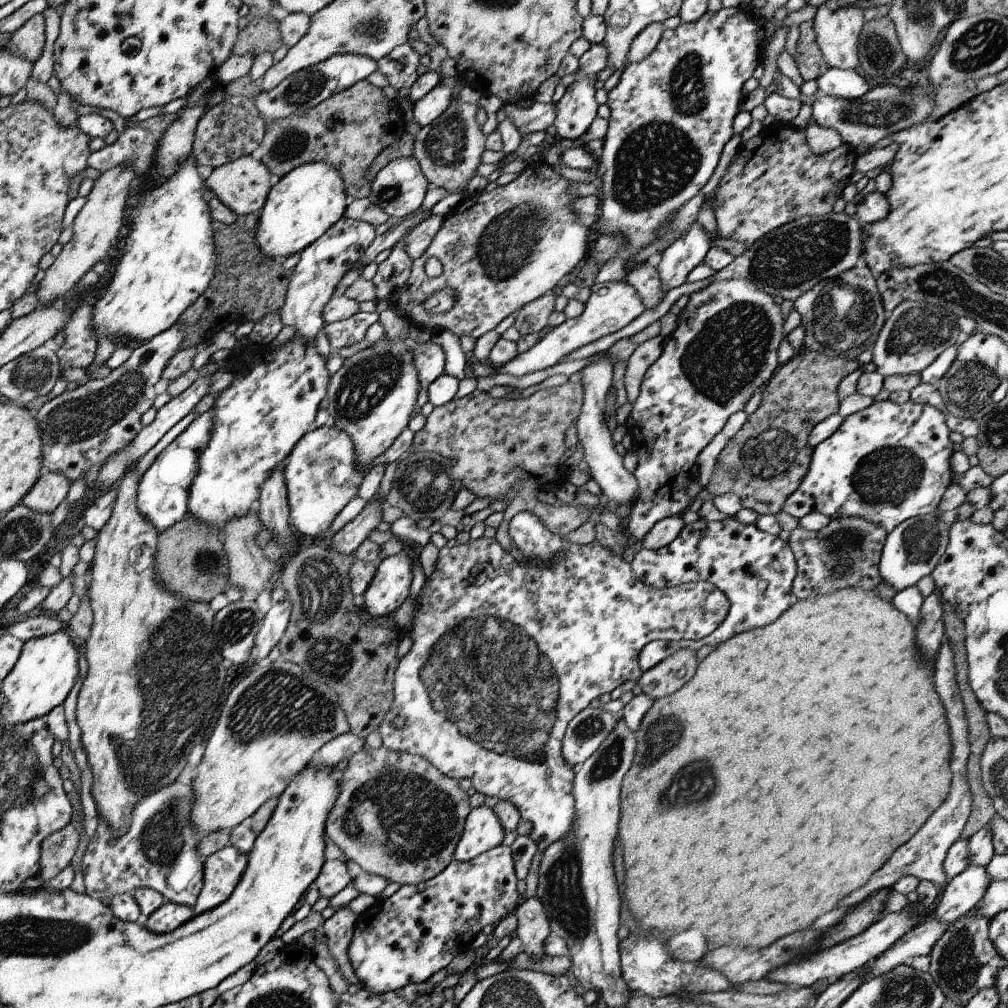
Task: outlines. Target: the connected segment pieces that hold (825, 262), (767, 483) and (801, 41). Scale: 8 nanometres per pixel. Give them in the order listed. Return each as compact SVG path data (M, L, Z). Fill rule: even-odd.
M841 206L826 218L806 215L749 244L742 254L713 275L714 281L746 279L770 296L782 296L784 301L794 302L818 283L832 280L857 264L863 264L862 233L859 220L845 213Z
M802 350L783 364L780 364L773 377L765 384L759 408L748 415L742 428L728 441L719 453L712 476L705 493L715 497L724 493L734 493L740 497L744 508L752 509L759 515L775 515L782 512L782 505L791 492L801 484L808 470L813 448L807 445L810 431L819 422L838 413L838 384L862 365L858 359L843 355L827 357L810 350Z
M813 20L799 24L800 34L796 44L796 53L793 57L800 76L805 81L822 76L829 68L815 39Z

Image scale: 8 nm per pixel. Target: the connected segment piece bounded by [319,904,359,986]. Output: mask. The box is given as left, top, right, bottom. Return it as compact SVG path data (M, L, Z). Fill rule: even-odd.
M347 905L338 908L332 917L321 924L319 931L321 935L326 936L326 944L330 954L338 962L338 970L342 978L346 978L349 984L359 986L359 980L354 974L350 964L347 950L353 937L357 914L354 914Z

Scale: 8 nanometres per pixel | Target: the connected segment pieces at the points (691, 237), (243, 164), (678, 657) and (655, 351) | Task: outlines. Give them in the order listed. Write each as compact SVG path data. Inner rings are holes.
M697 221L690 230L662 252L662 259L656 266L661 280L661 288L666 291L686 282L686 278L696 266L703 264L708 249L712 248L712 238Z
M248 155L214 168L205 180L205 185L230 210L233 210L237 215L247 215L264 208L265 202L268 200L268 192L271 192L270 175L269 167L265 163Z
M680 649L643 673L637 691L648 693L653 700L672 694L696 674L698 665L696 651Z
M658 334L654 338L637 345L632 356L627 360L624 372L624 384L627 392L627 401L632 404L639 395L639 388L644 373L650 365L659 357L664 344L664 337Z

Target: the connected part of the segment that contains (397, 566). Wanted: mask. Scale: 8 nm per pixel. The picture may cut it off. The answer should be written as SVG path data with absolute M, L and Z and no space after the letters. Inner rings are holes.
M400 552L380 560L373 579L364 591L366 616L386 616L411 594L412 555Z

